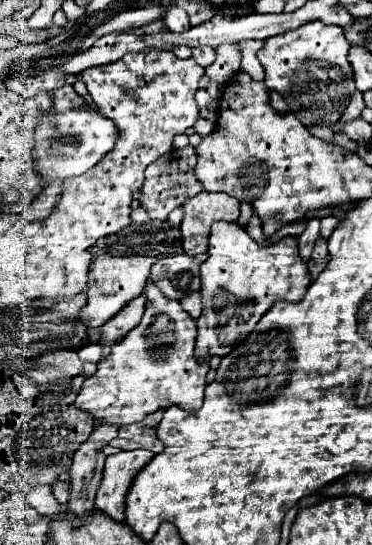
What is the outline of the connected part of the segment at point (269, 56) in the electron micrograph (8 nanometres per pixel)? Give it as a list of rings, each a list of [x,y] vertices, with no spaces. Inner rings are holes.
[[[311,21],[299,29],[287,31],[283,35],[275,35],[265,41],[265,45],[257,51],[257,59],[261,61],[265,69],[265,85],[267,89],[273,89],[281,93],[295,117],[311,127],[311,125],[333,125],[341,119],[341,113],[345,111],[349,97],[355,91],[353,71],[347,61],[349,41],[345,39],[345,33],[337,25],[325,25],[321,21]],[[321,71],[331,71],[331,81],[319,81],[327,79],[327,73],[321,75]]]

